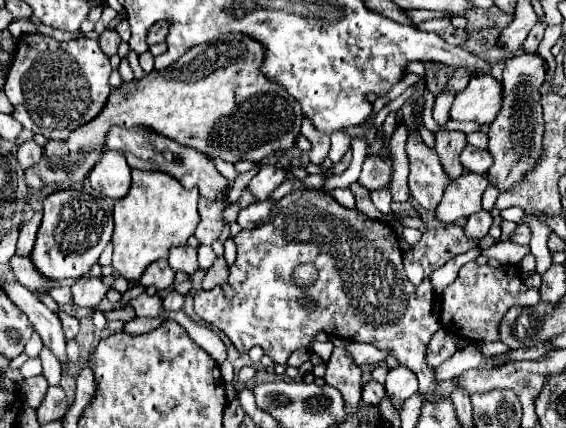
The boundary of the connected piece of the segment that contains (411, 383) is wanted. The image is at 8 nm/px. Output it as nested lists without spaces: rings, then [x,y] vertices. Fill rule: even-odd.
[[[393,368],[387,376],[385,382],[385,390],[391,398],[399,398],[399,400],[407,400],[413,394],[417,394],[417,378],[413,376],[413,372],[409,372],[409,368]]]

